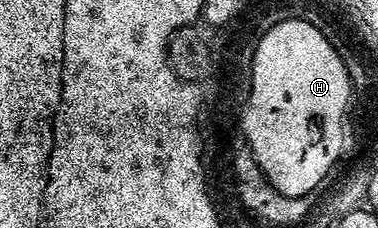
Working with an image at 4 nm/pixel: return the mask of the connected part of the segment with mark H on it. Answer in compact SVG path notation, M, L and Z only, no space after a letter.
M291 19L288 21L281 21L281 20L275 20L274 25L271 29L265 30L261 34L261 37L258 40L258 46L256 47L255 51L255 57L254 62L251 65L251 89L250 89L250 97L249 102L245 106L244 114L242 117L242 129L241 132L244 134L244 138L246 141L246 144L249 146L250 151L252 155L255 157L255 163L258 165L260 171L263 173L263 175L266 177L266 181L271 185L272 188L274 188L276 191L282 193L284 196L290 196L290 197L296 197L296 196L303 196L305 193L313 193L315 190L318 189L317 185L321 183L322 180L325 179L326 176L329 175L330 172L335 168L334 164L332 163L332 158L334 157L334 152L336 152L336 147L340 144L337 137L338 135L338 129L340 125L344 124L346 121L346 113L348 117L348 110L351 108L352 105L352 98L351 98L351 76L348 72L348 70L345 67L345 64L342 62L342 59L340 55L337 54L337 51L333 49L332 43L328 41L322 34L322 31L317 30L316 27L312 25L310 22L303 21L301 19Z

